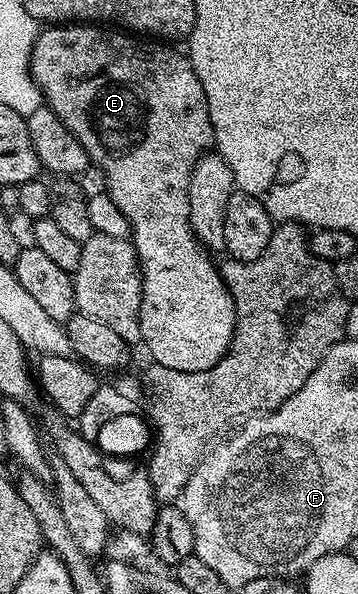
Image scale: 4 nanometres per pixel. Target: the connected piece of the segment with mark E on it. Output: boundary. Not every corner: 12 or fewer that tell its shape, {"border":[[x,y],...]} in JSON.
{"border":[[48,25],[43,102],[106,177],[151,362],[205,371],[236,310],[190,225],[213,146],[183,54]]}

